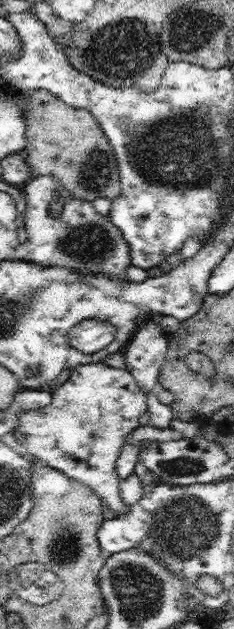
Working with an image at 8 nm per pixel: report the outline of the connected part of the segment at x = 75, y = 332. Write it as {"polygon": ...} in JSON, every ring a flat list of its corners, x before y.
{"polygon":[[87,320,74,324,69,331,70,345,86,355,92,355,104,349,108,343,114,341,116,326,110,322]]}

